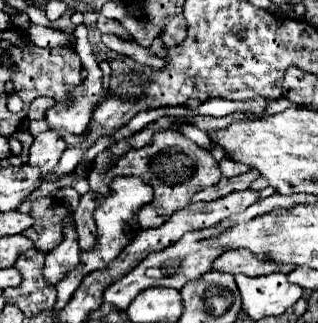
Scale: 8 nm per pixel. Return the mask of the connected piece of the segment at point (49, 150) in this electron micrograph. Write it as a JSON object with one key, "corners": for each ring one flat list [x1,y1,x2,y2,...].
{"corners":[[46,130,36,136,32,148,30,148,30,166,36,166,40,170,52,170,58,162,62,152,66,150,66,142,62,136,54,130]]}

